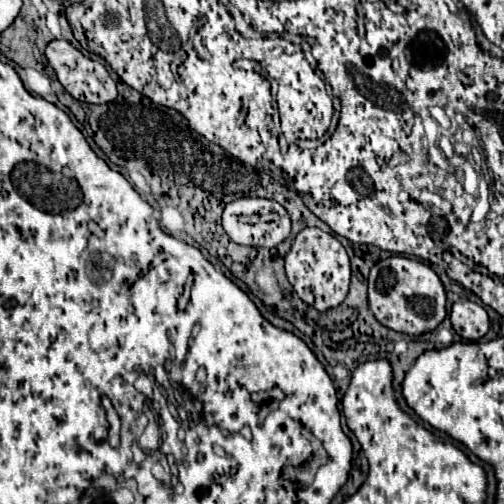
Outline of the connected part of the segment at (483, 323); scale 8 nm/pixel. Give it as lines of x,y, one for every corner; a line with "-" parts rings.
467,298
453,304
449,318
451,318
453,330
465,340
479,340
489,330
489,316
483,310
483,306

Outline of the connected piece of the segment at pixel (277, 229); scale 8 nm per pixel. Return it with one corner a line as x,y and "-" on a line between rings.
241,198
225,206
223,228
229,234
229,238
237,244
273,248
289,236
291,218
289,218
289,212
279,202
273,202
267,198

